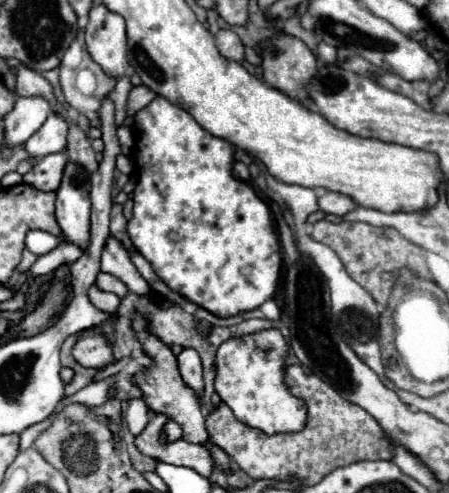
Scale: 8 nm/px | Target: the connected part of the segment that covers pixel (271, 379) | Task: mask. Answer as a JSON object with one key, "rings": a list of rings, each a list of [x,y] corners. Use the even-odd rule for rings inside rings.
{"rings":[[[279,328],[253,332],[241,338],[229,338],[217,350],[215,392],[231,408],[235,418],[267,436],[301,432],[307,424],[305,400],[291,394],[285,386],[285,358],[289,344]]]}

